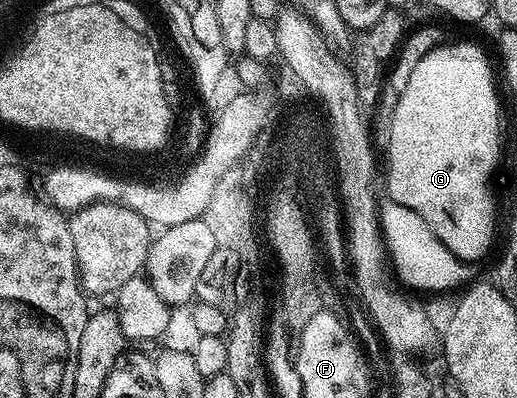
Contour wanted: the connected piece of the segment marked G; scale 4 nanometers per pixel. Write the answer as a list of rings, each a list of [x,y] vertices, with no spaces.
[[[446,42],[437,47],[419,65],[415,65],[415,73],[411,73],[411,81],[407,81],[407,89],[396,96],[392,108],[393,120],[388,146],[393,155],[393,195],[401,199],[401,203],[409,203],[412,211],[421,211],[427,223],[433,223],[433,231],[457,251],[457,255],[477,255],[484,260],[488,256],[489,246],[493,243],[493,195],[489,192],[489,178],[497,167],[497,158],[501,155],[501,107],[497,104],[497,87],[493,84],[493,71],[489,68],[489,59],[473,43]]]

